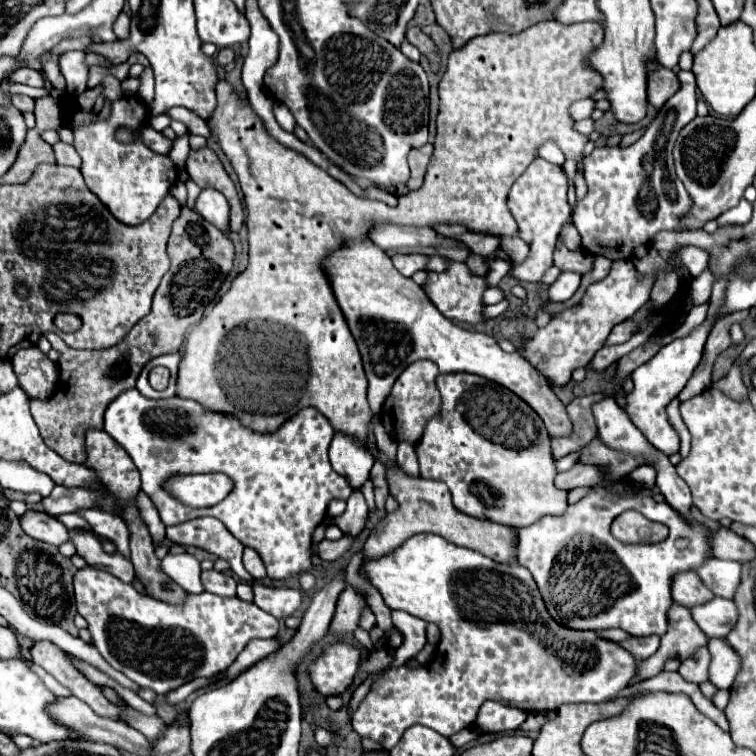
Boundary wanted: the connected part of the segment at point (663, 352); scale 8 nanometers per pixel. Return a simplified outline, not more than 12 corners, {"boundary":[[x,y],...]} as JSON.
{"boundary":[[716,317],[632,373],[626,413],[662,453],[680,441],[666,417],[702,359]]}

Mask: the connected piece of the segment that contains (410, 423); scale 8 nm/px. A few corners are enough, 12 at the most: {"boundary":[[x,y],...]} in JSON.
{"boundary":[[416,361],[386,397],[380,419],[416,445],[440,415],[438,367]]}

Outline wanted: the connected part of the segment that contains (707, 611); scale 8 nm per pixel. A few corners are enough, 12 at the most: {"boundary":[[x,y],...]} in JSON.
{"boundary":[[732,599],[690,611],[708,637],[726,637],[738,619]]}

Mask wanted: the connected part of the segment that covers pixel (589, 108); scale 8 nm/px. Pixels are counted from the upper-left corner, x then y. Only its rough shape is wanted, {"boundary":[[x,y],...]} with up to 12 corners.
{"boundary":[[594,99],[572,105],[572,119],[586,119],[596,109]]}

